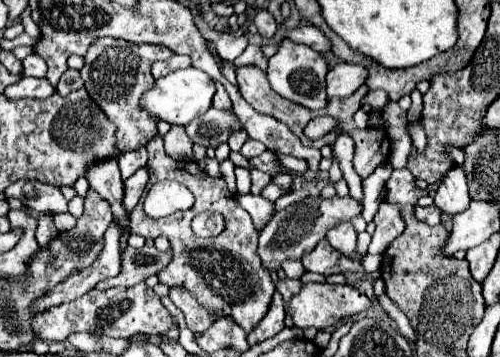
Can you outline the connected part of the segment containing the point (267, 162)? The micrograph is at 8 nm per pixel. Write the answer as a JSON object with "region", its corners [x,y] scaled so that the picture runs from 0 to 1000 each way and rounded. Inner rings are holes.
{"region":[[[528,423],[524,434],[516,434],[516,440],[500,445],[500,462],[504,462],[504,468],[512,468],[512,473],[520,473],[520,479],[528,479],[528,485],[564,479],[564,462],[560,462],[560,451],[556,451],[552,429],[544,429],[544,423]]]}

